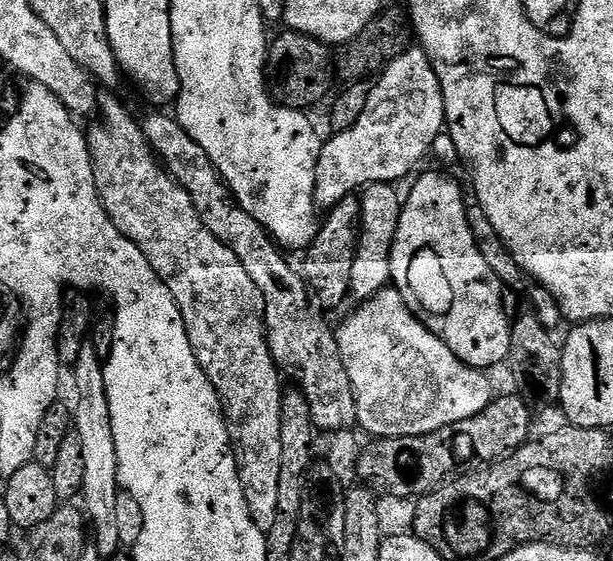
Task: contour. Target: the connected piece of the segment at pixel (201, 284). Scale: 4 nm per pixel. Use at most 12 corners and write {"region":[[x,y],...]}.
{"region":[[114,92],[98,198],[182,313],[250,515],[280,504],[284,387],[236,252]]}

